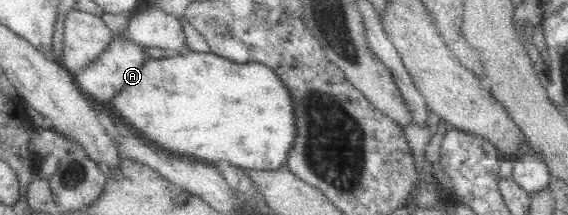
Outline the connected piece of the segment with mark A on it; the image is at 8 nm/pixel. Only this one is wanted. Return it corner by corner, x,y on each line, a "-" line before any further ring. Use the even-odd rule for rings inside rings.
117,35
101,58
77,74
80,87
103,107
111,104
128,124
172,154
211,164
229,160
245,169
266,171
279,170
288,164
298,138
297,108
294,107
292,90
273,68
257,62
239,64
213,52
194,52
191,49
178,55
151,59
146,48
124,35

